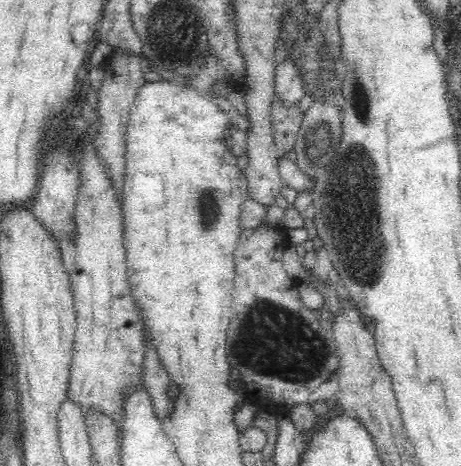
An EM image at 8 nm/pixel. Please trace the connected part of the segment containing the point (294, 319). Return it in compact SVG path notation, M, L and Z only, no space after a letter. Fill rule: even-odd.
M260 225L257 228L247 228L242 230L242 234L234 252L235 277L234 277L234 291L231 301L231 320L226 334L226 348L227 357L230 368L239 370L240 380L243 384L243 394L246 395L245 402L251 403L265 412L271 414L289 413L294 404L309 403L313 405L316 400L323 400L327 402L331 398L335 398L339 391L339 383L337 376L337 369L339 368L339 354L337 353L337 344L333 332L333 315L326 306L318 309L308 308L301 301L297 287L300 279L291 278L287 275L283 265L283 252L290 247L288 240L288 229L286 227L278 226L274 228L266 228Z

